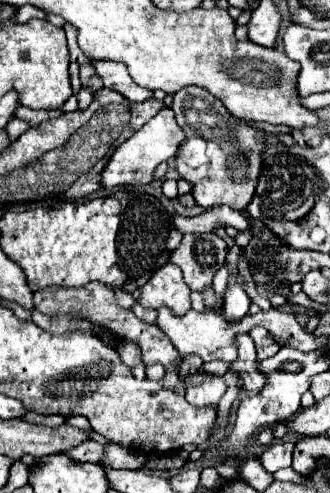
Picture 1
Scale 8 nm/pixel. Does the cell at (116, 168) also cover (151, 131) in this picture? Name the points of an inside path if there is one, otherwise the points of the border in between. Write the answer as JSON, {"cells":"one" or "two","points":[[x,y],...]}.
{"cells":"one","points":[[134,149]]}

